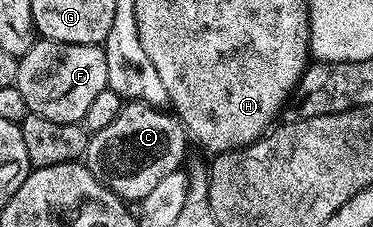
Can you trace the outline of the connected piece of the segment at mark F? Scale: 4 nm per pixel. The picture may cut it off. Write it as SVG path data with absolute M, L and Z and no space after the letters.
M38 40L17 63L16 86L27 100L29 113L47 116L59 124L80 123L95 96L109 85L107 56L100 45Z

